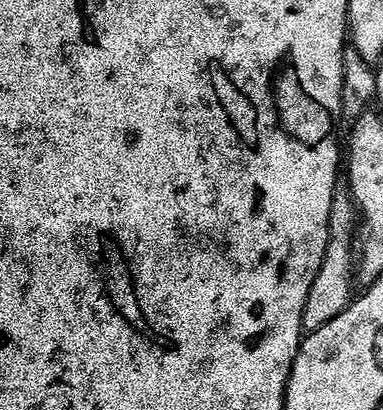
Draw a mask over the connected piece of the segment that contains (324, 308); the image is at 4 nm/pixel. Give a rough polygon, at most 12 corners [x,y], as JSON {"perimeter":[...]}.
{"perimeter":[[333,195],[325,261],[307,294],[306,333],[335,322],[355,299],[359,213]]}

